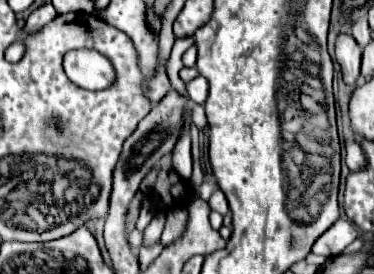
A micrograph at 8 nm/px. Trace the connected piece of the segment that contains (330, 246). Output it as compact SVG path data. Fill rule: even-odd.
M336 220L312 246L314 254L322 254L326 258L334 258L342 254L342 250L356 240L358 232L348 220Z

